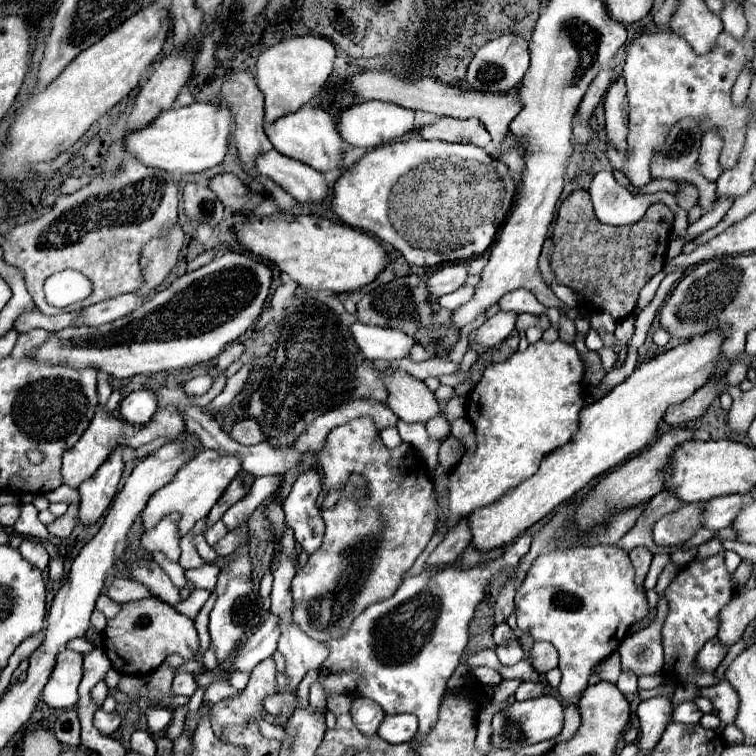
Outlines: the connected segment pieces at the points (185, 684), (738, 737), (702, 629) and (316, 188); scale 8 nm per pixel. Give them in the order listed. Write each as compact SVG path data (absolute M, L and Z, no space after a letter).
M177 673L175 675L173 687L171 687L171 691L175 695L189 695L191 697L195 693L195 689L197 689L197 685L195 685L195 679L191 673Z
M727 725L727 727L723 729L721 737L723 737L723 741L725 741L727 745L735 745L735 743L741 743L741 741L743 741L743 733L737 729L737 725Z
M721 553L681 569L681 573L665 589L665 597L669 601L669 613L663 623L663 649L665 649L667 675L675 677L677 681L697 683L699 687L709 687L719 683L719 679L713 673L697 671L695 657L699 649L717 635L719 611L731 601L733 595L735 595L735 587L731 583L731 573L727 571Z
M277 149L259 157L257 169L261 177L271 177L299 203L323 203L329 195L329 185L323 173L279 153Z

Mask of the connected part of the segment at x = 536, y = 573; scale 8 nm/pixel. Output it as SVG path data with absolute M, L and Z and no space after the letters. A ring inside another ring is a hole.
M595 545L595 547L567 547L567 549L547 549L543 551L533 567L529 569L523 585L515 595L515 603L519 605L517 611L517 625L521 631L529 633L535 641L549 641L559 651L559 669L563 673L559 695L567 703L565 707L565 729L567 739L575 735L581 725L579 715L579 699L587 689L587 681L593 669L607 659L611 653L617 651L621 641L627 637L627 631L633 623L641 621L649 613L647 595L643 589L635 585L635 569L633 563L621 547L615 545Z

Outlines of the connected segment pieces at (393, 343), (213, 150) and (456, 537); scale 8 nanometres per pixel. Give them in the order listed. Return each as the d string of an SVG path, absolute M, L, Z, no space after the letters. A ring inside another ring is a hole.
M363 323L351 325L351 335L359 343L361 353L371 361L373 359L395 361L409 357L411 347L417 343L411 335L403 333L401 329L363 325Z
M193 103L189 107L169 109L161 113L151 127L139 129L127 135L127 151L135 157L141 157L145 165L157 169L169 169L171 173L197 173L211 169L223 163L229 139L233 129L233 113L225 105L209 105L209 103Z
M467 519L459 521L457 527L453 527L445 539L437 545L437 549L429 555L427 565L429 567L439 567L439 565L451 565L457 561L457 557L467 549L471 543L471 531L467 525Z

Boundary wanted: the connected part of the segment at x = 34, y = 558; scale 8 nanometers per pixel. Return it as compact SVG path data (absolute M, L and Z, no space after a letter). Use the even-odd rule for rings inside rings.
M25 539L25 541L21 543L19 551L21 551L21 555L23 555L29 563L33 563L37 569L41 569L43 573L47 571L47 567L49 567L49 553L45 551L45 547L43 547L39 541L35 541L35 539Z

